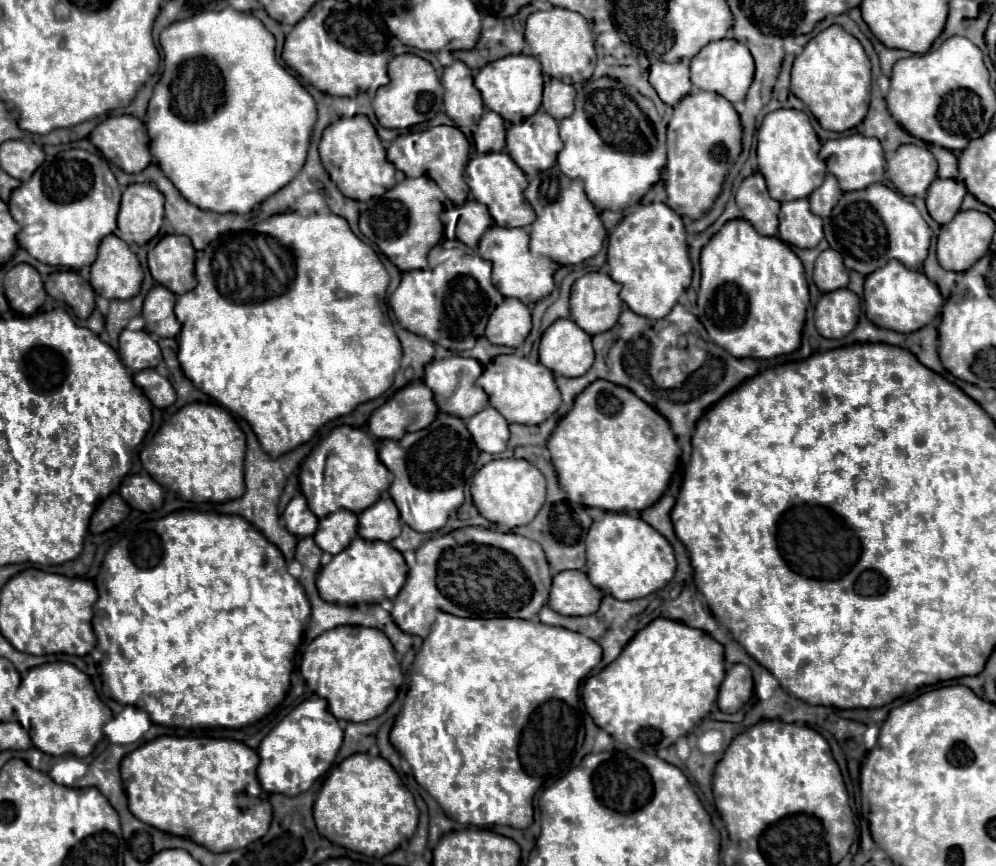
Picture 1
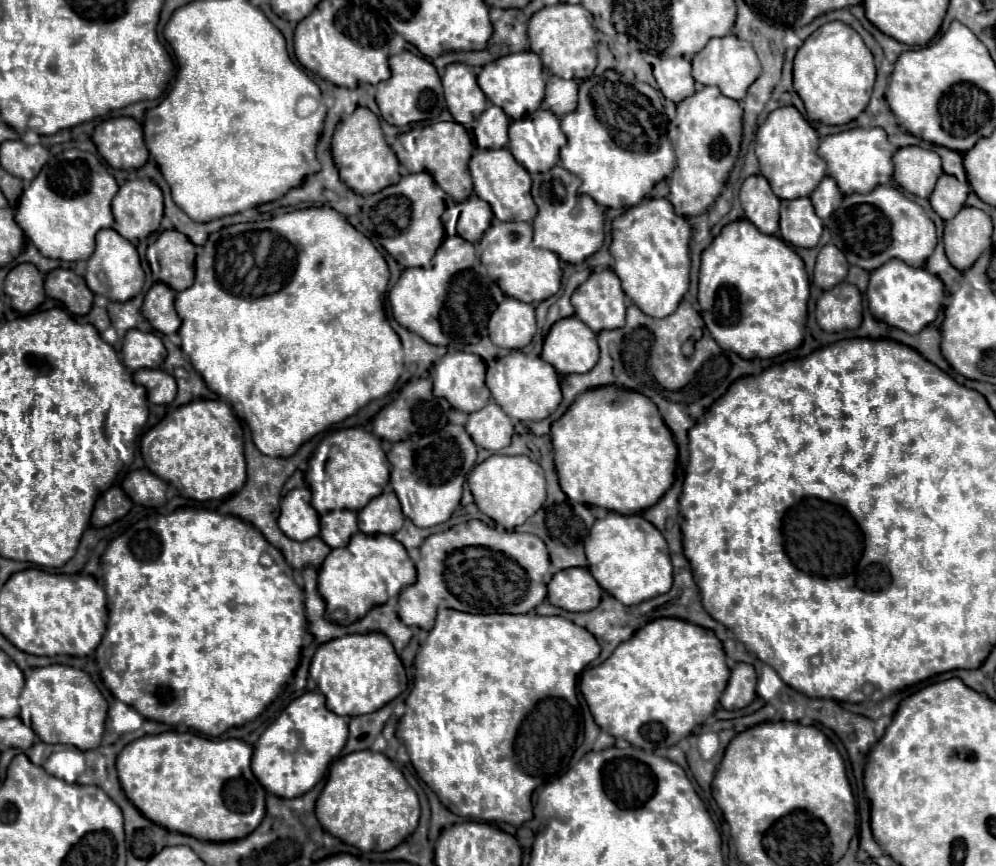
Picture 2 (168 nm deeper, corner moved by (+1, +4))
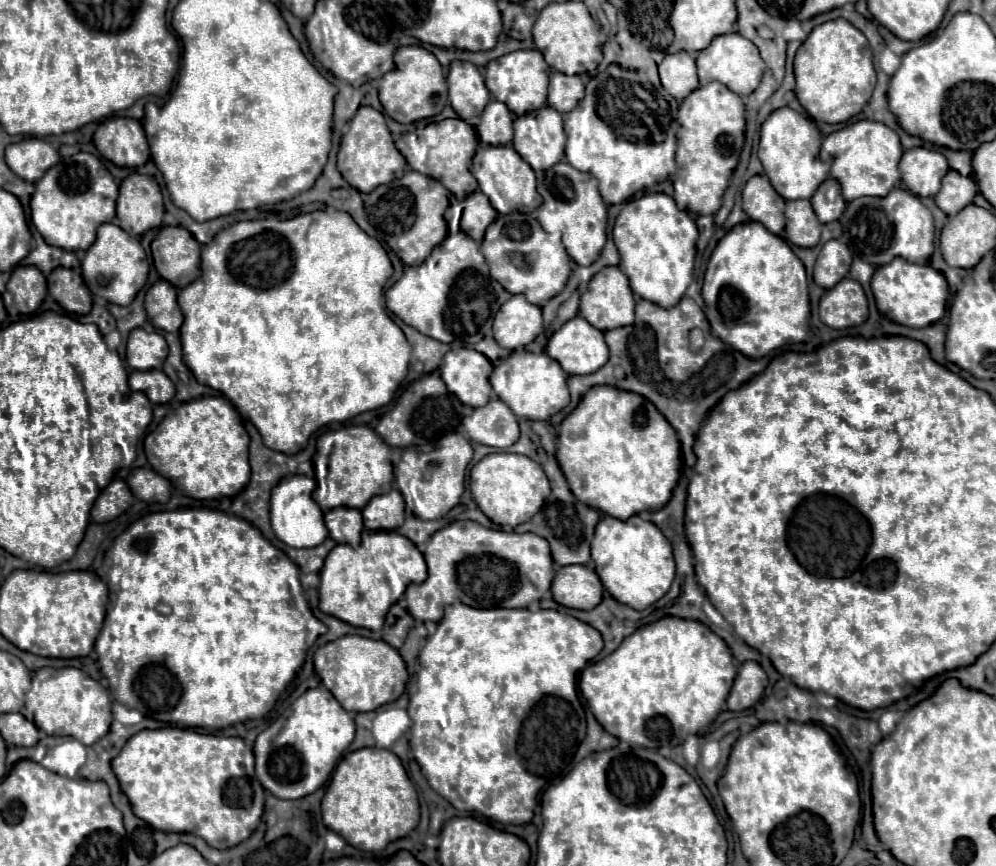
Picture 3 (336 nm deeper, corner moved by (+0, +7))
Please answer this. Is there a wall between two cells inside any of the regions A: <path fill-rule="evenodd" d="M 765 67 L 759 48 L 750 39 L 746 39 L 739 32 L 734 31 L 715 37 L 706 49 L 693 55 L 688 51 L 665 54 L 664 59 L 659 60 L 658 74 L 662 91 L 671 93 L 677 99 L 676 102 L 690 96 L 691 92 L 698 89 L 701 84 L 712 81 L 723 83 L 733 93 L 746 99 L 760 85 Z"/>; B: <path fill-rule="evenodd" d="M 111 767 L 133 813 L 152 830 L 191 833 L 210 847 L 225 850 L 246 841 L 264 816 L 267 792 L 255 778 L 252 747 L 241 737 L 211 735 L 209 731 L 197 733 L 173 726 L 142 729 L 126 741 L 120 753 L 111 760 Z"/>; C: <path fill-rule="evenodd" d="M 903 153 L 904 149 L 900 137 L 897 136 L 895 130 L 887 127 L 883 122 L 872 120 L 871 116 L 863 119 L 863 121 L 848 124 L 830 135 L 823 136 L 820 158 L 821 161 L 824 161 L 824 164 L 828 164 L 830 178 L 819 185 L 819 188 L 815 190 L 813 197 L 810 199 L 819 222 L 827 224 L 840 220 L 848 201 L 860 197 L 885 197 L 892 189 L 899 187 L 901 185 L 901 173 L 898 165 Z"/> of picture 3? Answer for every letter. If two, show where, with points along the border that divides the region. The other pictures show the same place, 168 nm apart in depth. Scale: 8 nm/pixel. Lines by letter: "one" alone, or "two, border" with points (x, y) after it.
A: two, border (693, 55), (697, 77), (701, 83)
B: one
C: two, border (830, 178), (833, 177), (839, 183), (841, 195), (846, 201)

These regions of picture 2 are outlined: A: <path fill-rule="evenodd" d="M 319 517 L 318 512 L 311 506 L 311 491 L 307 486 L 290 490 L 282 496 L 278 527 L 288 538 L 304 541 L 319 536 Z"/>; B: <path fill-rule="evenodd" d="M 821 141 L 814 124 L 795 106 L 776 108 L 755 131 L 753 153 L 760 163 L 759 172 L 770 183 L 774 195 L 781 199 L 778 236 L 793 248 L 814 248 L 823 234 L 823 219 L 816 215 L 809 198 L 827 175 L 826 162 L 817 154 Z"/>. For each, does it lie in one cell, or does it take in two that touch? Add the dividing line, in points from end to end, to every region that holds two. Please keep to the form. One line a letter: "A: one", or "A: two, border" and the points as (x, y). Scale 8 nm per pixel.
A: one
B: two, border (808, 197), (801, 196), (781, 199)

